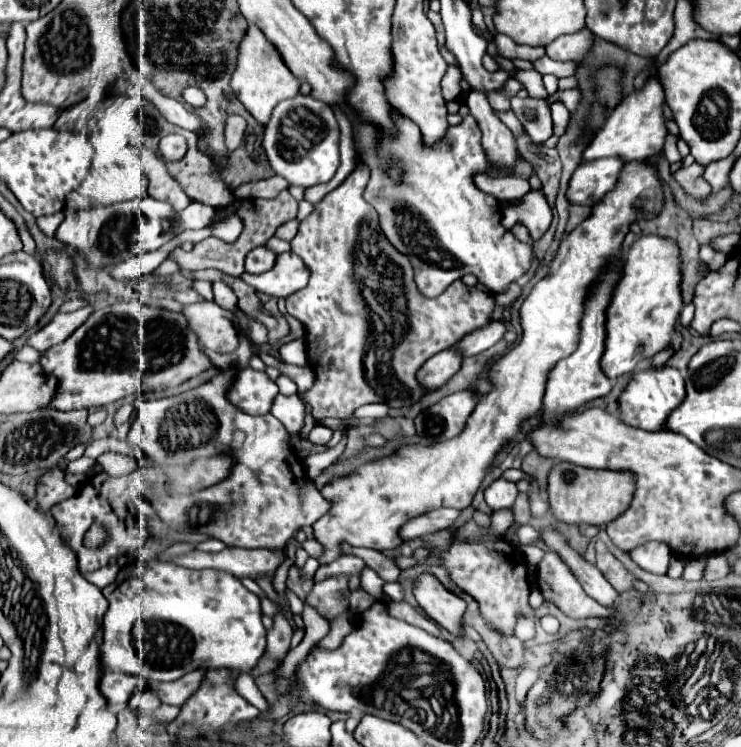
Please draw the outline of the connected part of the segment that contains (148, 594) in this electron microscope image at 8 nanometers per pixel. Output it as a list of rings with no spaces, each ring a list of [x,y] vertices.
[[[133,561],[125,565],[115,583],[103,589],[109,609],[103,619],[101,665],[105,671],[123,671],[143,677],[149,683],[175,681],[195,669],[227,667],[251,673],[265,653],[267,631],[261,623],[261,601],[243,583],[219,569],[185,569],[163,561]]]

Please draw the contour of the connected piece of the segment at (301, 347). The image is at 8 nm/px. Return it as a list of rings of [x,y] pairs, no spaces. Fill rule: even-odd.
[[[295,339],[293,343],[281,347],[279,351],[281,351],[281,357],[285,363],[299,365],[299,367],[307,365],[307,353],[305,353],[305,341],[303,339]]]

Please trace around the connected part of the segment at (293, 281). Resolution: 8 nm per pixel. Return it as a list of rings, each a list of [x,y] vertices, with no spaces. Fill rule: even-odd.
[[[291,251],[277,255],[275,267],[265,273],[253,275],[244,272],[241,275],[243,281],[255,287],[257,291],[277,299],[285,299],[291,293],[303,289],[307,285],[307,277],[307,267]]]

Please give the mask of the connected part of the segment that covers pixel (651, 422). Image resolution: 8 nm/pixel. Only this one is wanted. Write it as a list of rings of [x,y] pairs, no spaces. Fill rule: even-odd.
[[[645,367],[633,373],[627,389],[619,397],[619,409],[621,419],[627,421],[627,425],[635,425],[645,431],[665,431],[667,429],[667,417],[673,409],[677,409],[685,399],[685,381],[683,375],[673,367]]]

